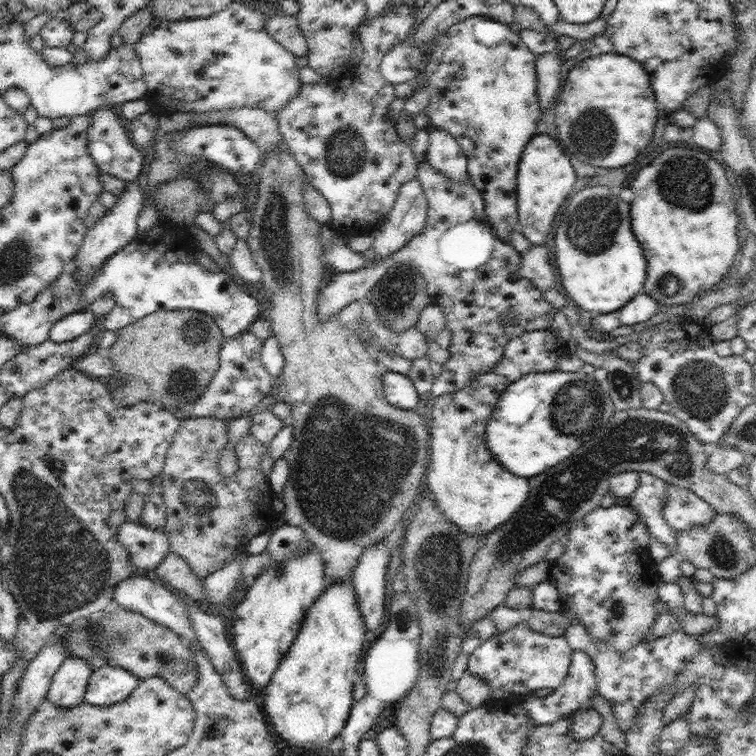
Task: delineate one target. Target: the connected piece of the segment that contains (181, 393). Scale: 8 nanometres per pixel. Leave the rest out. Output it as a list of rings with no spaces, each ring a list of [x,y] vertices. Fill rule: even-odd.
[[[161,310],[130,324],[117,332],[117,340],[109,348],[109,358],[118,374],[126,380],[116,393],[131,408],[141,401],[156,405],[179,420],[194,419],[191,410],[202,392],[209,387],[219,368],[219,350],[226,341],[220,327],[198,310]]]

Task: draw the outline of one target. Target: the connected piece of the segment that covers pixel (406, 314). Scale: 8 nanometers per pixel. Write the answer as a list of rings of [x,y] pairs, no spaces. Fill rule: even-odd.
[[[398,264],[390,267],[369,291],[372,295],[371,304],[378,310],[378,318],[392,330],[392,332],[406,332],[417,326],[420,313],[431,304],[427,291],[427,282],[414,266]]]

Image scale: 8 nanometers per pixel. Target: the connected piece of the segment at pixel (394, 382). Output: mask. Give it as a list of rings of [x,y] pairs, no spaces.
[[[385,370],[383,373],[383,390],[391,406],[402,410],[415,410],[420,396],[407,375]]]

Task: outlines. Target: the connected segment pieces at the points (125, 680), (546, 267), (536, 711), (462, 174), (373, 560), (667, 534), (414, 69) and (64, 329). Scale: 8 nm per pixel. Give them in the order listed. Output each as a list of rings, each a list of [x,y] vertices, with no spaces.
[[[106,664],[93,670],[84,701],[96,706],[122,702],[134,692],[138,683],[139,679],[125,668]]]
[[[545,245],[530,246],[530,250],[522,256],[520,272],[543,293],[555,286],[556,276],[550,262],[550,250]]]
[[[574,650],[572,652],[572,658],[570,658],[570,668],[568,670],[568,677],[564,680],[564,683],[558,688],[553,690],[553,693],[535,699],[530,694],[526,693],[526,696],[522,696],[522,705],[532,722],[537,725],[554,724],[556,720],[560,718],[566,718],[566,716],[572,717],[576,710],[582,708],[590,708],[590,700],[592,700],[592,694],[597,692],[597,681],[595,674],[595,664],[592,662],[592,658],[582,650]]]
[[[438,127],[429,129],[429,145],[426,161],[454,181],[470,179],[467,168],[467,156],[458,141],[450,133]]]
[[[386,541],[369,547],[362,558],[360,558],[356,568],[354,568],[353,576],[351,577],[354,592],[356,592],[356,600],[358,600],[358,610],[364,618],[366,624],[366,632],[371,638],[371,633],[380,626],[385,617],[386,602],[385,589],[386,589],[386,570],[390,561],[390,550],[386,549]]]
[[[642,472],[639,476],[638,488],[630,496],[629,506],[638,513],[642,522],[646,523],[651,538],[670,548],[672,555],[675,555],[678,553],[679,532],[674,531],[662,515],[668,483],[648,472]]]
[[[402,40],[390,47],[380,62],[379,70],[388,82],[410,82],[423,71],[423,54],[418,47]]]
[[[87,309],[72,312],[54,324],[50,330],[49,339],[57,343],[73,341],[78,336],[82,336],[84,332],[90,331],[95,324],[96,316],[92,311]]]

